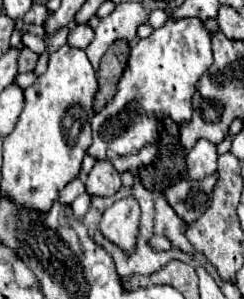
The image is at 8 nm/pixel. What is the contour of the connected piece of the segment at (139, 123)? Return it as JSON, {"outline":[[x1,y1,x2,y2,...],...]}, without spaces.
{"outline":[[167,18,167,24,159,30,155,30,149,38,137,40,131,46,127,68,119,80,115,98,93,116,93,144,87,148,87,154,95,160,109,160,119,172,147,166,157,156,157,126,163,116,169,116,177,124,187,122,191,118,191,98,195,92,195,84,199,78,207,72,207,68,213,62,211,52,211,32,203,26,199,18,183,18,183,20,171,20]]}

